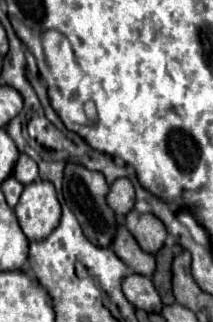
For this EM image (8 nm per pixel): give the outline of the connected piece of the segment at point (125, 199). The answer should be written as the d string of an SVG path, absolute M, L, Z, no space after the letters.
M120 177L110 185L110 193L108 193L108 205L112 207L114 213L118 215L126 215L128 211L134 209L134 187L130 183L130 179Z

